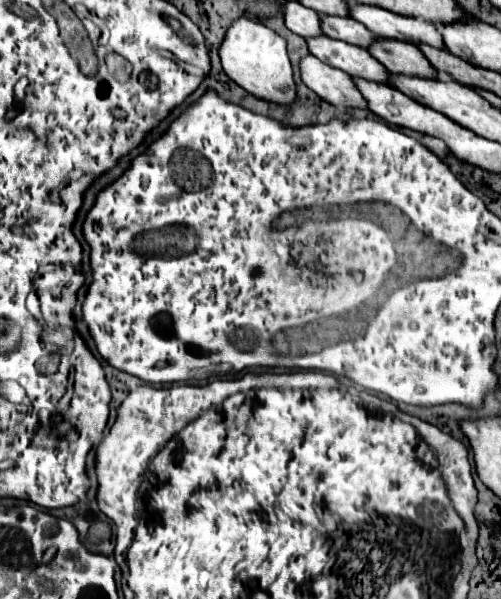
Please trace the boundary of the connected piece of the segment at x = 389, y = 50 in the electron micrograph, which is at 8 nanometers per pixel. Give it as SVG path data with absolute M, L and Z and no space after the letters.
M376 38L368 50L380 64L384 64L392 74L414 74L420 78L438 78L426 56L408 42L394 42L390 38Z

